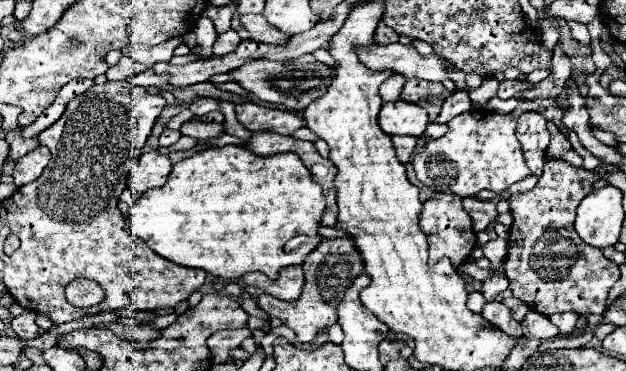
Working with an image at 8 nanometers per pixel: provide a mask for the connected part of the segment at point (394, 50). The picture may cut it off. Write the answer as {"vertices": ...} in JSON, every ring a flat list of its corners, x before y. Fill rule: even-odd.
{"vertices":[[401,42,379,46,373,44,365,50,359,50,359,60,371,70,393,70,403,74,405,78,421,78,431,82,441,82,449,92,457,86,449,78,451,70,447,68,447,60,439,54,421,56,413,46,405,46]]}

